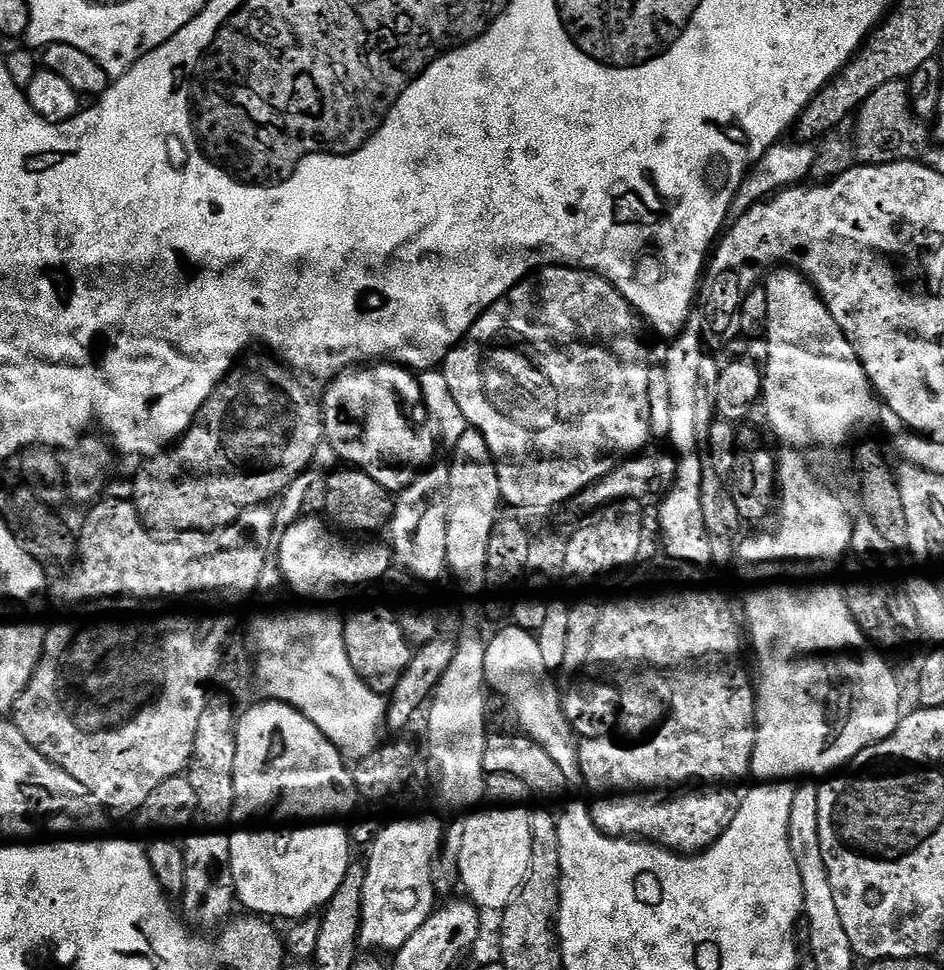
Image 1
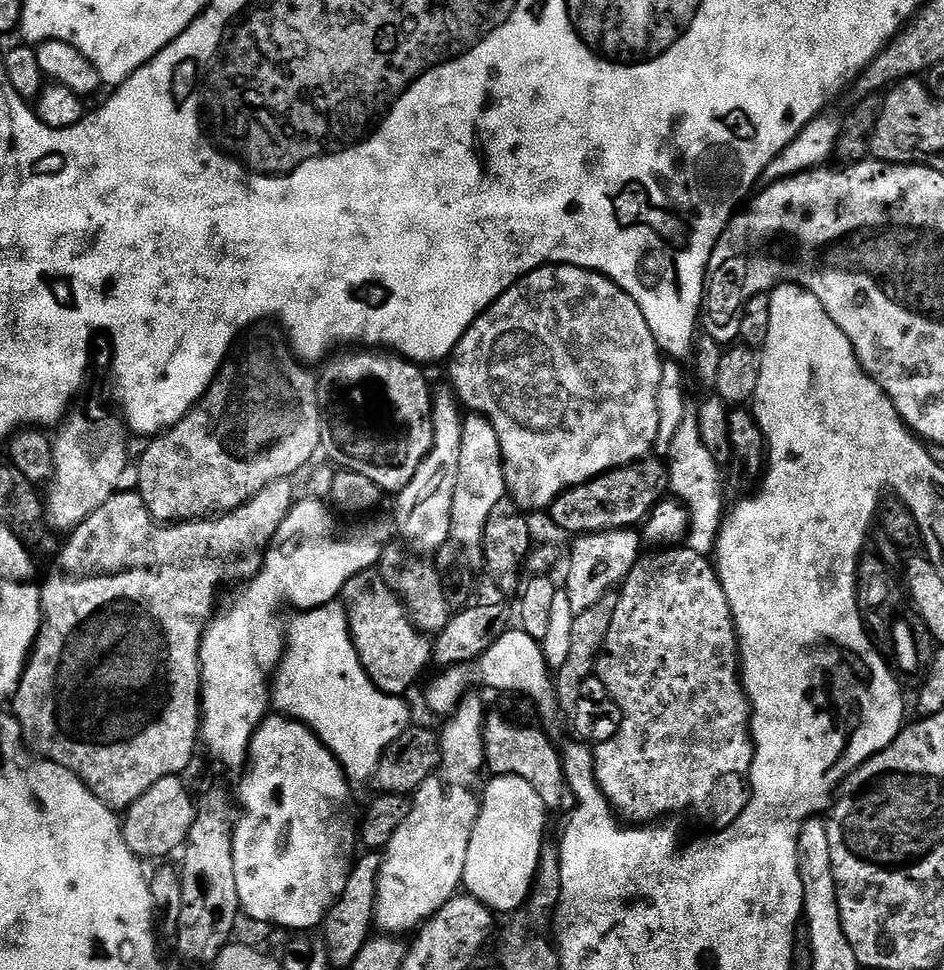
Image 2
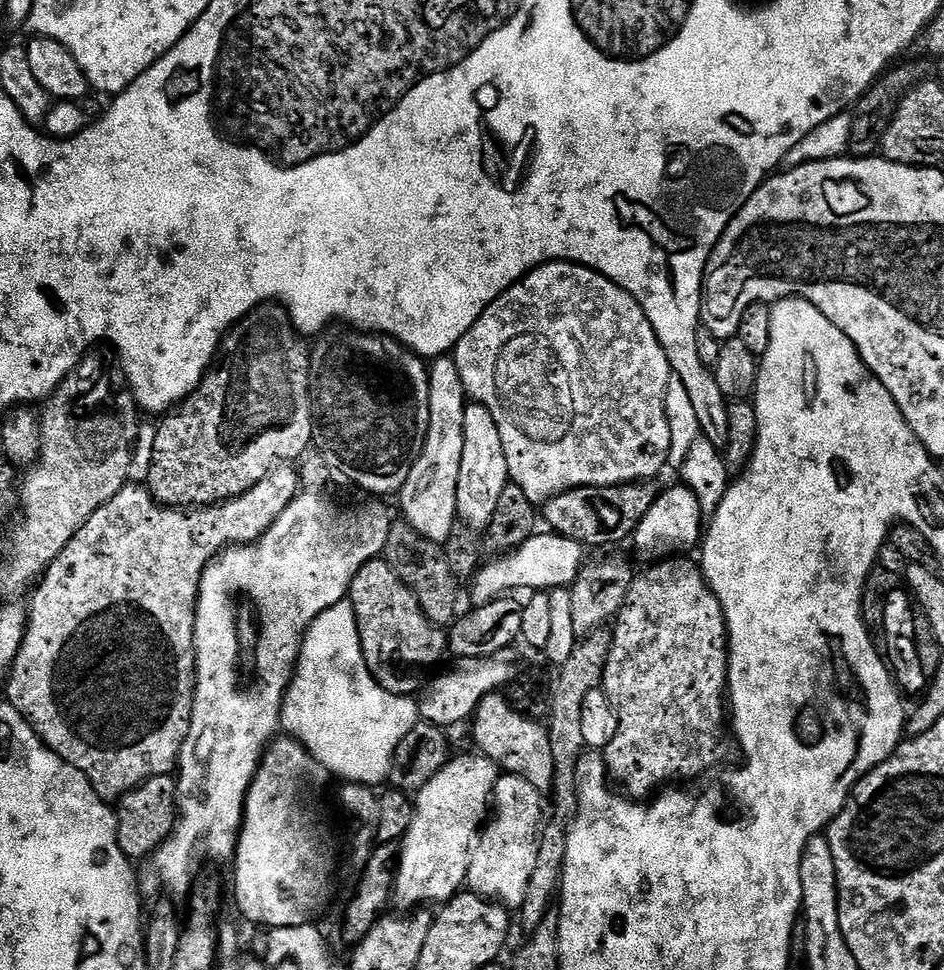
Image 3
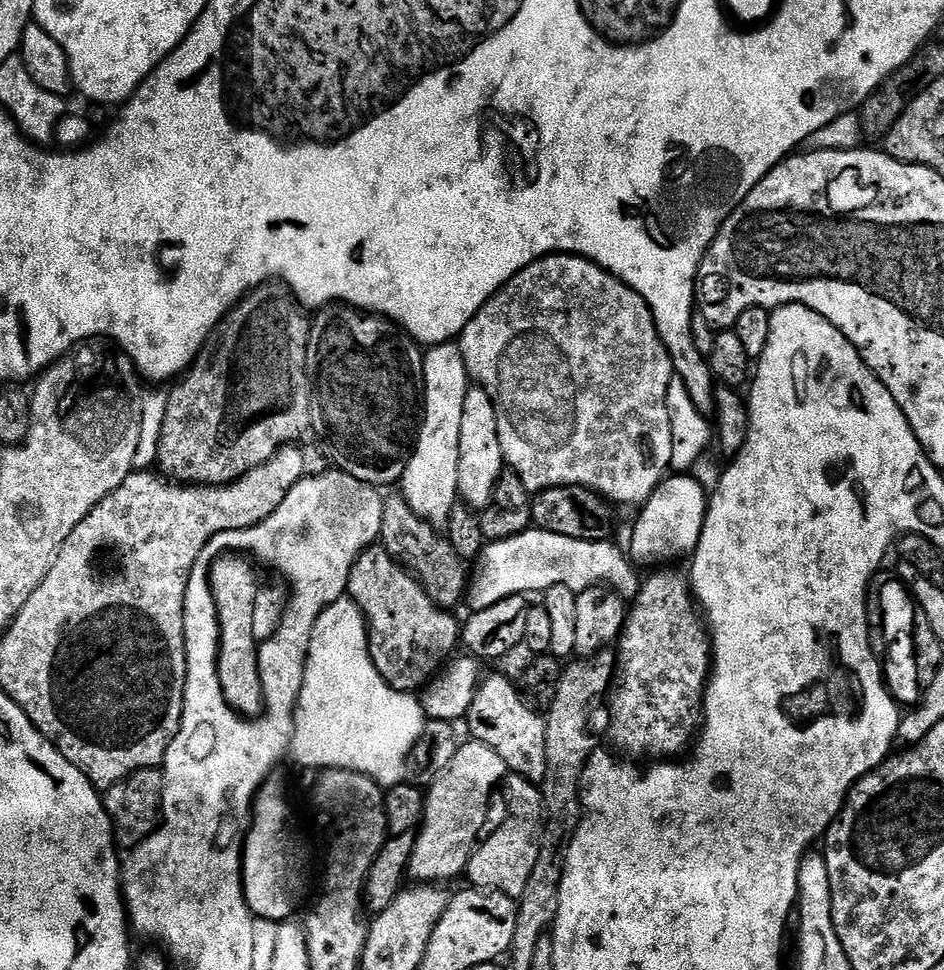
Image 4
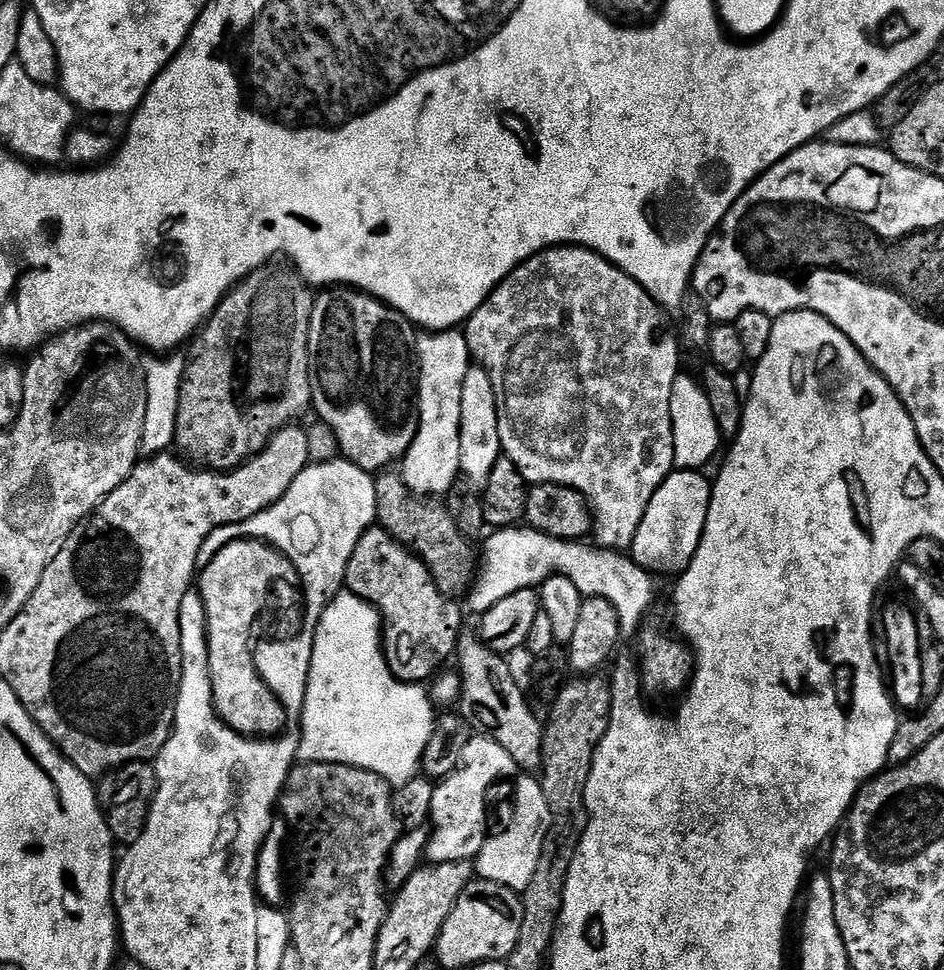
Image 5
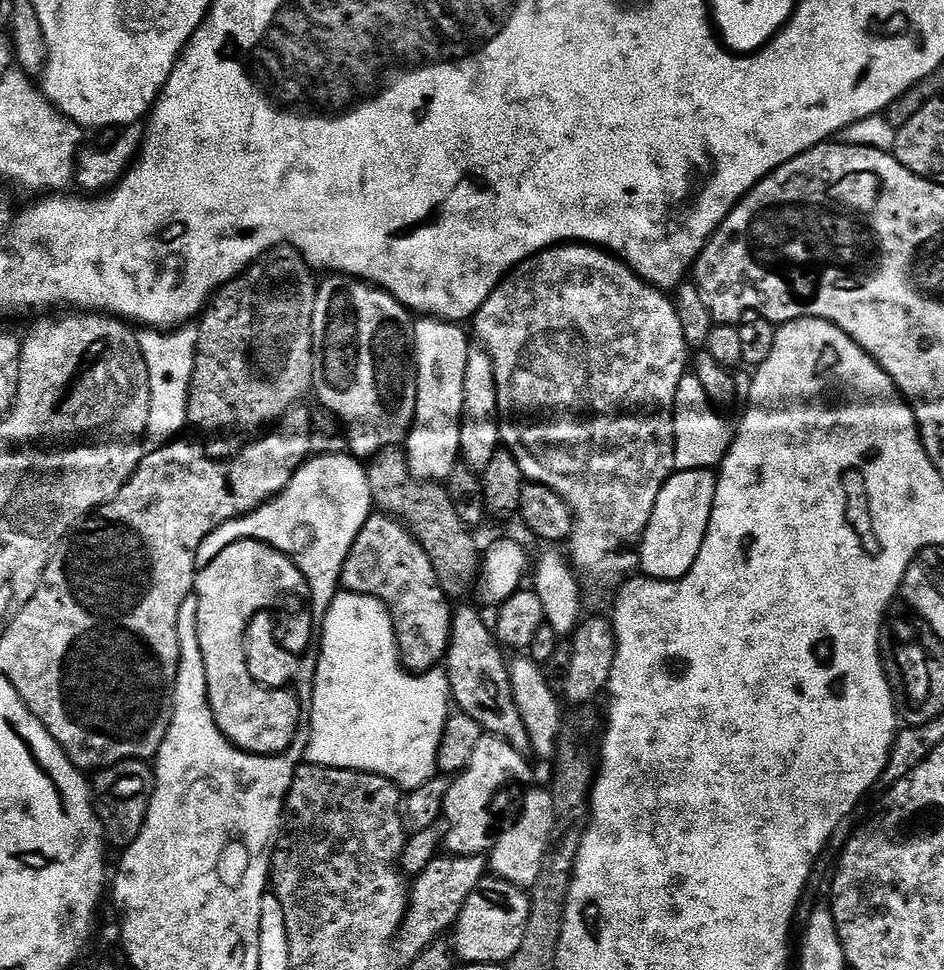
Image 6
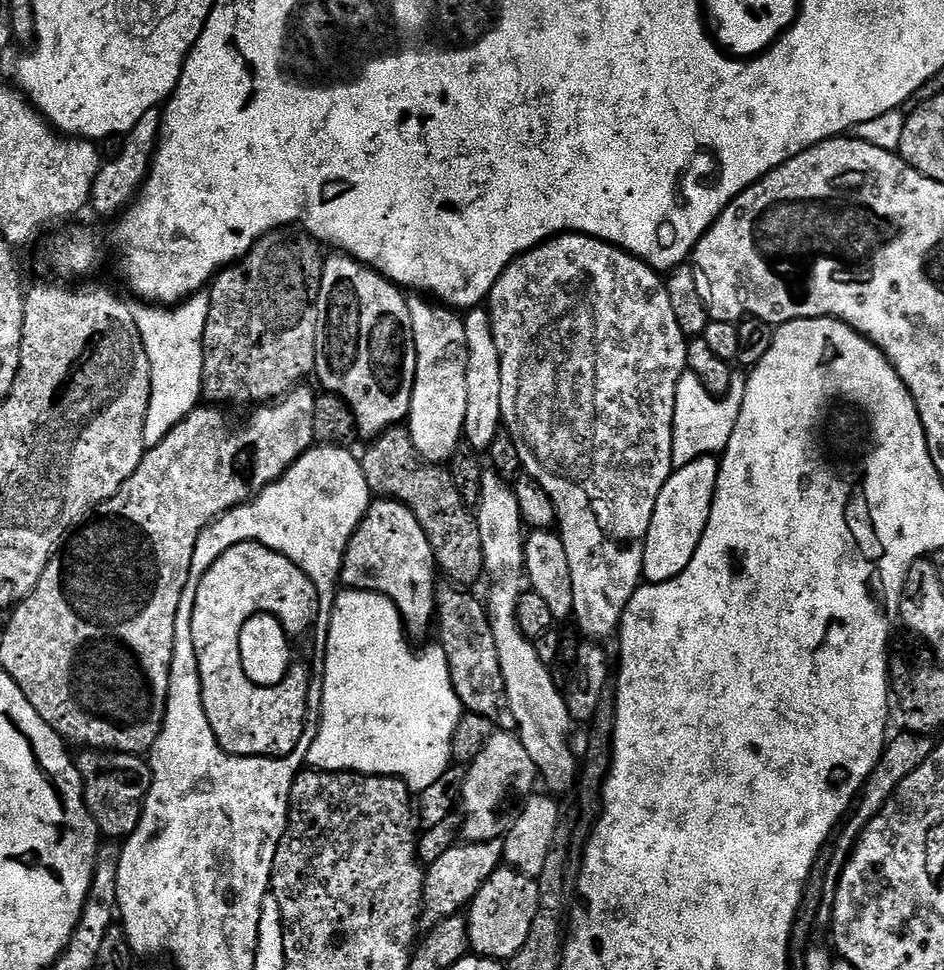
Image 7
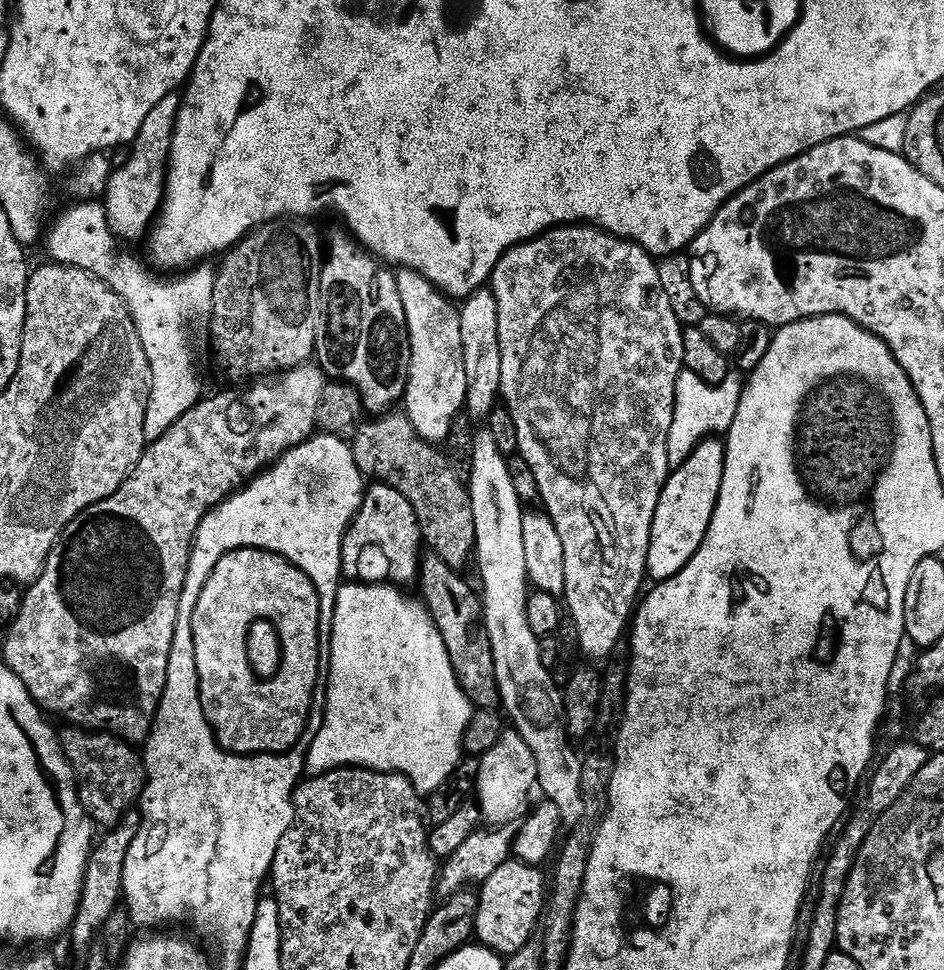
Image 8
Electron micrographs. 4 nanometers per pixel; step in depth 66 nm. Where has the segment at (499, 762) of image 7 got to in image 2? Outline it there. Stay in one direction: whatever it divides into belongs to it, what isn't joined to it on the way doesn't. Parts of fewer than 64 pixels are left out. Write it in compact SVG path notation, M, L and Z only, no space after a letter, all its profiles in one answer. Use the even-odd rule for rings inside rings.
M434 774L414 793L404 820L382 849L374 924L393 938L412 934L461 891L472 824L481 801L460 784L447 784Z

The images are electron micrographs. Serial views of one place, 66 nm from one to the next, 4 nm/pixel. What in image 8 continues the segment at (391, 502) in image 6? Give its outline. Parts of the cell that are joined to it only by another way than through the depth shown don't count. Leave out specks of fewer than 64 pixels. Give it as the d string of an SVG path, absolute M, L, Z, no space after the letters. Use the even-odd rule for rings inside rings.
M400 410L365 419L350 443L354 462L365 478L398 490L398 494L414 506L423 543L432 547L429 548L431 555L442 558L446 566L457 570L469 566L475 550L470 494L465 484L458 482L447 455L437 445L420 437Z

